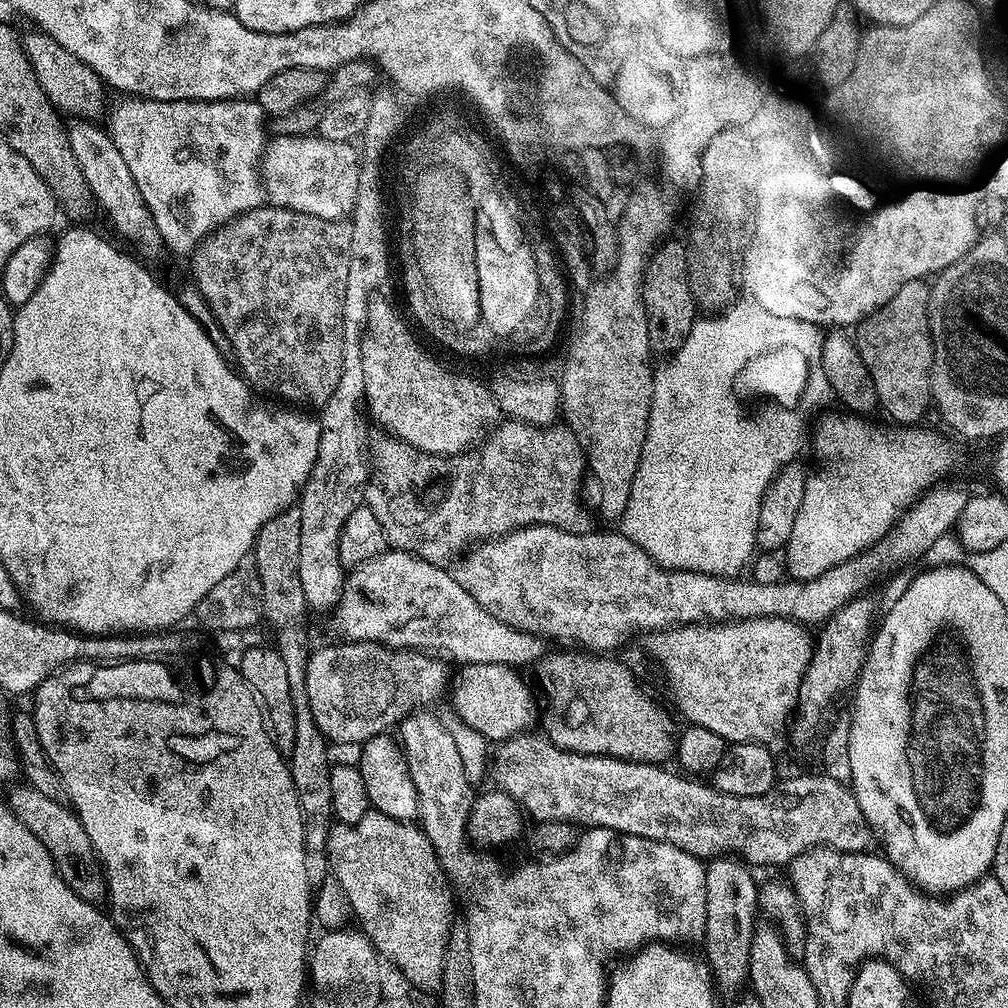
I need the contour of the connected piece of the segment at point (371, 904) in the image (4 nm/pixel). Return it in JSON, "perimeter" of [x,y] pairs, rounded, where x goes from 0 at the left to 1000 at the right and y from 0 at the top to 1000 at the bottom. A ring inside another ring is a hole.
{"perimeter":[[[372,804],[365,805],[350,817],[330,816],[325,824],[325,859],[328,868],[335,871],[339,883],[343,883],[343,891],[347,891],[356,924],[364,929],[374,945],[384,955],[386,952],[411,979],[432,985],[435,980],[435,961],[450,916],[450,885],[440,859],[433,850],[431,839],[427,831],[423,831],[420,821],[404,813],[392,813]]]}

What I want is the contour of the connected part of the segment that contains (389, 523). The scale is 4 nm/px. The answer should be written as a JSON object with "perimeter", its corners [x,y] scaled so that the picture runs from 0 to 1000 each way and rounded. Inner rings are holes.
{"perimeter":[[[507,415],[499,418],[484,434],[479,434],[480,441],[473,448],[469,446],[461,447],[459,450],[450,452],[432,452],[426,448],[415,446],[403,438],[393,436],[388,431],[377,431],[373,438],[367,440],[367,463],[365,464],[364,480],[361,483],[360,499],[364,500],[367,506],[371,506],[371,514],[375,514],[379,526],[383,530],[386,541],[392,547],[405,548],[415,556],[422,556],[428,560],[438,562],[447,561],[447,556],[459,553],[469,542],[477,538],[494,536],[498,532],[503,532],[506,528],[513,528],[516,524],[529,524],[531,520],[541,520],[557,524],[563,528],[582,528],[588,523],[587,512],[579,505],[579,500],[575,497],[575,483],[581,476],[581,453],[579,444],[573,438],[573,435],[562,423],[533,423],[522,421],[519,417]]]}

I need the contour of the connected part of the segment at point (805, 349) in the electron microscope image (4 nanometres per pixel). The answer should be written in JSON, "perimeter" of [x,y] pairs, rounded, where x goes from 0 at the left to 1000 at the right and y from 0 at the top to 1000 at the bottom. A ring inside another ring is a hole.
{"perimeter":[[[731,300],[721,307],[717,312],[711,313],[709,315],[694,315],[687,323],[687,330],[681,335],[681,339],[677,339],[677,343],[666,354],[664,361],[659,361],[650,366],[647,375],[647,402],[645,403],[645,415],[643,416],[643,426],[641,427],[641,438],[637,438],[637,454],[633,458],[633,466],[629,470],[629,478],[625,482],[625,494],[621,498],[621,506],[619,511],[615,513],[613,520],[617,525],[621,534],[625,534],[625,538],[629,538],[637,546],[641,546],[641,550],[652,560],[656,560],[659,563],[666,563],[668,567],[695,567],[696,569],[704,569],[705,571],[721,571],[730,573],[735,570],[734,566],[739,566],[740,561],[747,555],[748,549],[751,547],[750,527],[752,526],[752,506],[756,502],[756,494],[760,490],[760,482],[764,482],[764,478],[770,473],[770,468],[776,466],[782,460],[787,459],[791,455],[790,452],[794,448],[794,439],[799,439],[800,429],[798,433],[798,420],[805,415],[806,409],[810,409],[816,403],[820,397],[826,396],[825,384],[823,379],[819,379],[819,367],[815,367],[815,343],[817,342],[818,330],[815,328],[814,322],[798,319],[792,315],[774,315],[772,312],[764,312],[764,308],[758,308],[754,302],[749,300]]]}

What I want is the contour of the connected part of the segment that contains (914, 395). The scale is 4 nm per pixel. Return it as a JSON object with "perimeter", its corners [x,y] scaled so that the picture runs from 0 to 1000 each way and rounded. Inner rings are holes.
{"perimeter":[[[905,278],[879,304],[859,318],[861,333],[852,334],[853,350],[867,375],[871,401],[881,408],[882,418],[893,423],[909,423],[925,401],[925,328],[921,325],[922,283]]]}

